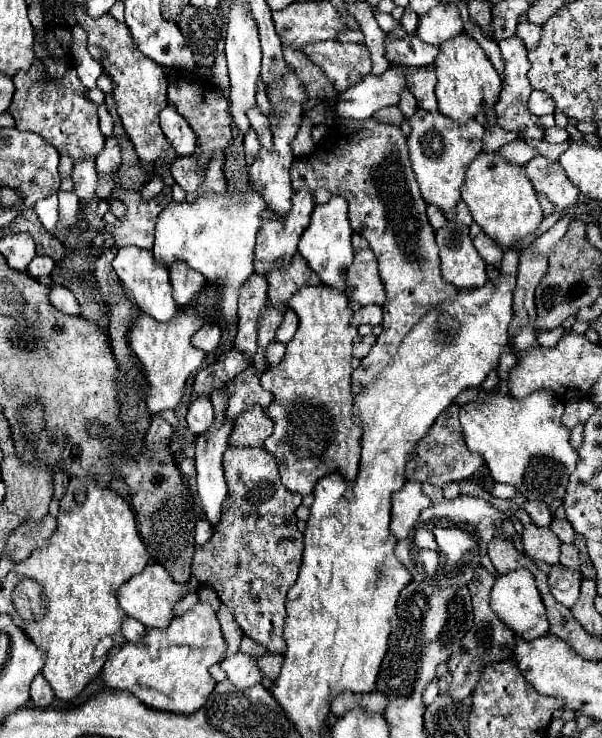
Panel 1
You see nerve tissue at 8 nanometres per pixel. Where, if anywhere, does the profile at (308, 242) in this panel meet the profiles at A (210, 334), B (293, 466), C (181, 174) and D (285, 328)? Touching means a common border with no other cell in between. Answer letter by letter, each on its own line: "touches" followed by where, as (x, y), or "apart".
A: apart
B: touches (333, 287)
C: apart
D: apart

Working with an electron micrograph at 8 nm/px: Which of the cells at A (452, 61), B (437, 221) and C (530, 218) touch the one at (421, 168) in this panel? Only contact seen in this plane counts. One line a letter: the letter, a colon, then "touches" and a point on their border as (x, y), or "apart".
A: touches (454, 119)
B: touches (435, 207)
C: touches (465, 172)

